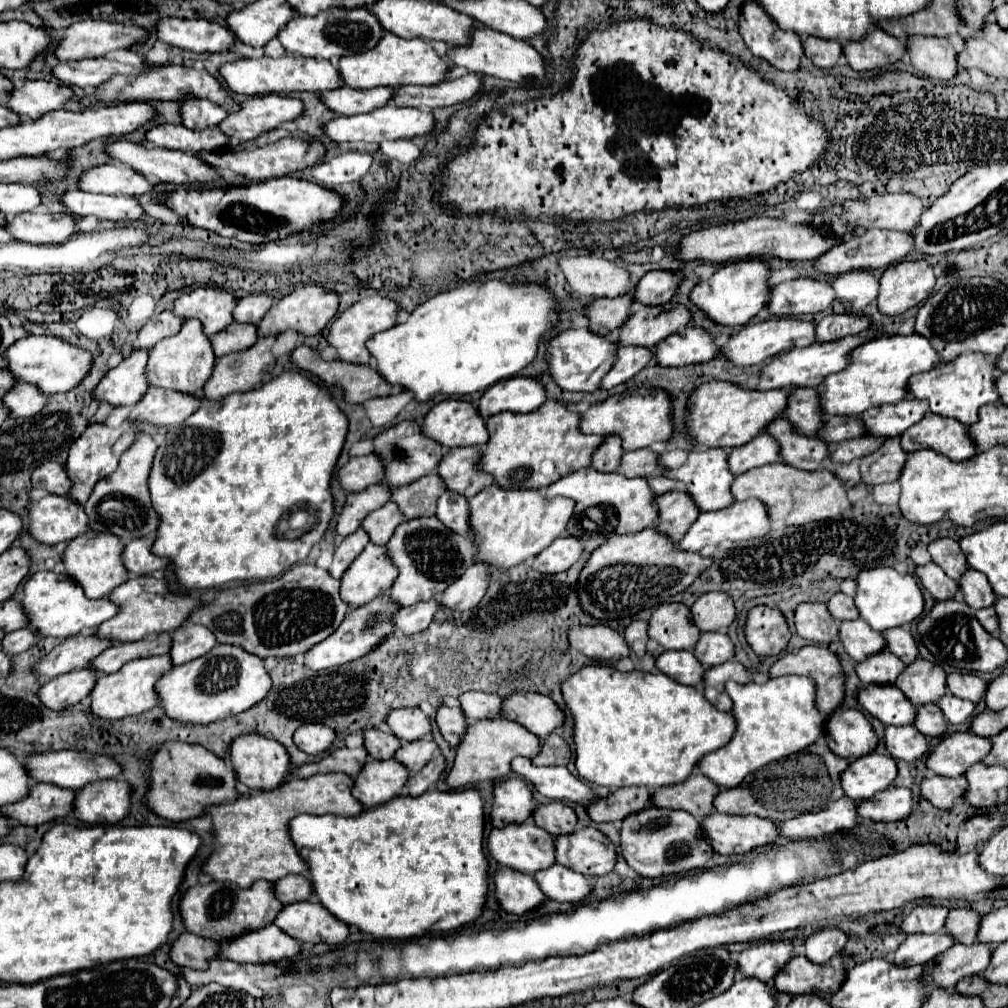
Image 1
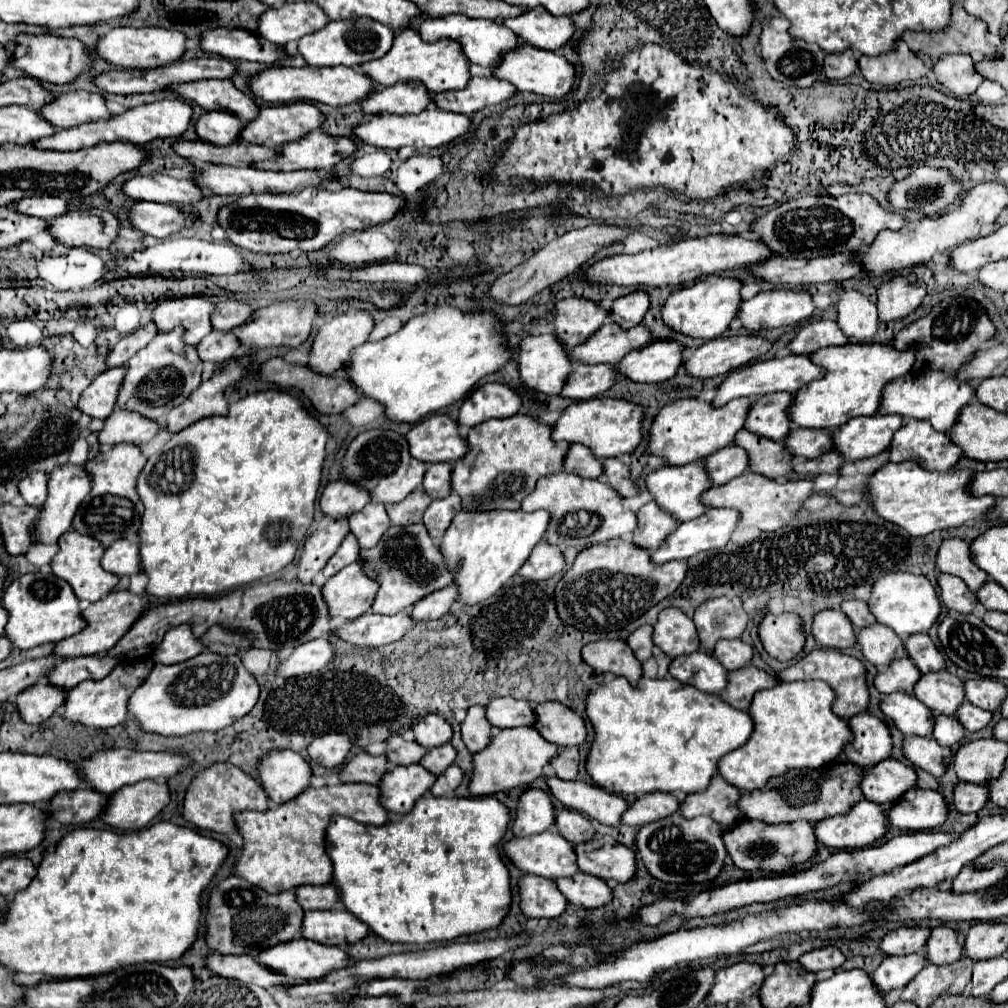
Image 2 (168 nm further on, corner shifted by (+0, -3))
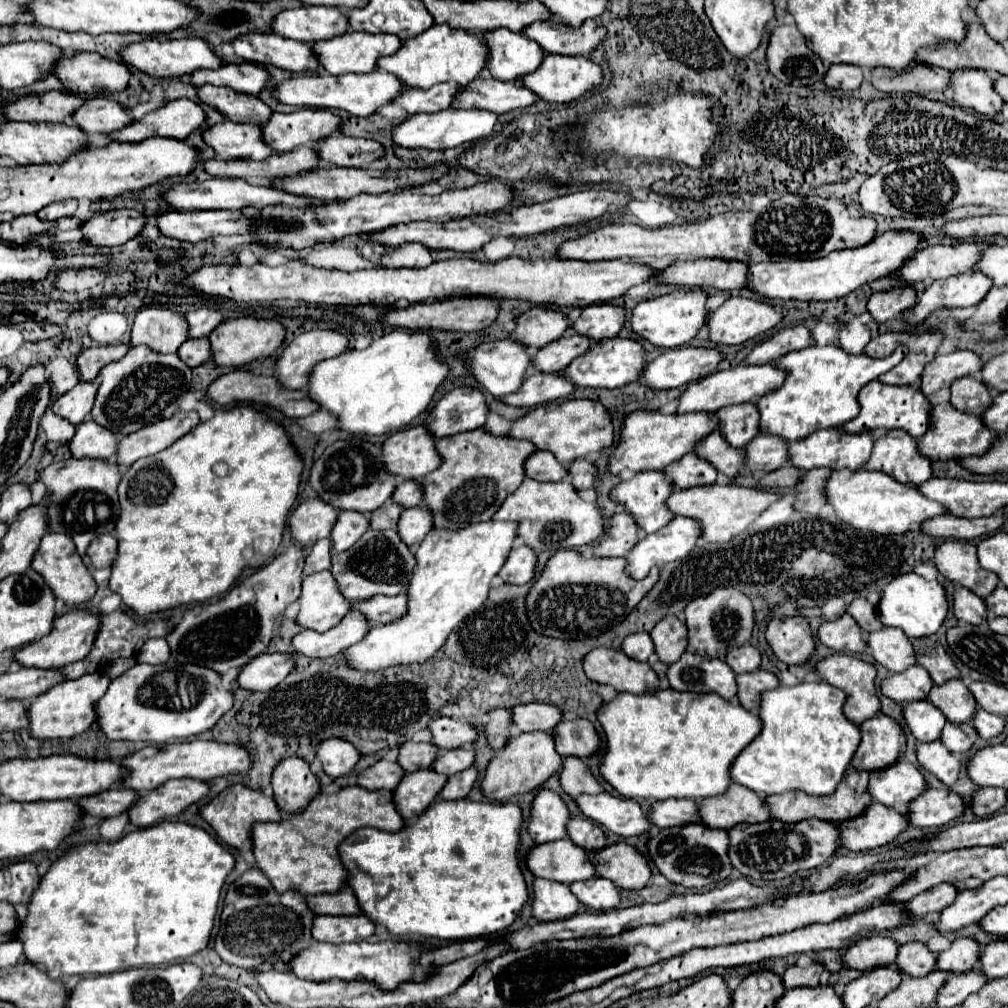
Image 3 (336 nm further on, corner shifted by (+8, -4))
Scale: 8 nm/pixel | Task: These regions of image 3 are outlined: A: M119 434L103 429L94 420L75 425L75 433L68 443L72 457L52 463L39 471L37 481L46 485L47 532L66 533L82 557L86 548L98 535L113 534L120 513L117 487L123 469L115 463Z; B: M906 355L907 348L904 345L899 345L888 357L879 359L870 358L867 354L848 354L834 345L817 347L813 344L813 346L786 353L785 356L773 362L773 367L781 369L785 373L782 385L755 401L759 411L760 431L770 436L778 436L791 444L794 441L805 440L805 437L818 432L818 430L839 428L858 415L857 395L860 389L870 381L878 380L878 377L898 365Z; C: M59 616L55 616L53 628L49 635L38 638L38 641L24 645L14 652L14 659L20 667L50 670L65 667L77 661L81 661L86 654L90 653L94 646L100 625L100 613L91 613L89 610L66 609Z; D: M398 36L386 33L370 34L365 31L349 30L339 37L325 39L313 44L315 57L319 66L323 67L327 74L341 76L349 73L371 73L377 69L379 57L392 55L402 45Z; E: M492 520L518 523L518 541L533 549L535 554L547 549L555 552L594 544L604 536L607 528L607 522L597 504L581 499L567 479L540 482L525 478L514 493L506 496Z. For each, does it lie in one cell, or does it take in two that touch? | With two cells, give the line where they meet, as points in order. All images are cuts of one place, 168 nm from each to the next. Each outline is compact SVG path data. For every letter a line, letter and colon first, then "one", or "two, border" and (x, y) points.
A: two, border (71, 458), (102, 458), (114, 462)
B: one
C: one
D: one
E: one

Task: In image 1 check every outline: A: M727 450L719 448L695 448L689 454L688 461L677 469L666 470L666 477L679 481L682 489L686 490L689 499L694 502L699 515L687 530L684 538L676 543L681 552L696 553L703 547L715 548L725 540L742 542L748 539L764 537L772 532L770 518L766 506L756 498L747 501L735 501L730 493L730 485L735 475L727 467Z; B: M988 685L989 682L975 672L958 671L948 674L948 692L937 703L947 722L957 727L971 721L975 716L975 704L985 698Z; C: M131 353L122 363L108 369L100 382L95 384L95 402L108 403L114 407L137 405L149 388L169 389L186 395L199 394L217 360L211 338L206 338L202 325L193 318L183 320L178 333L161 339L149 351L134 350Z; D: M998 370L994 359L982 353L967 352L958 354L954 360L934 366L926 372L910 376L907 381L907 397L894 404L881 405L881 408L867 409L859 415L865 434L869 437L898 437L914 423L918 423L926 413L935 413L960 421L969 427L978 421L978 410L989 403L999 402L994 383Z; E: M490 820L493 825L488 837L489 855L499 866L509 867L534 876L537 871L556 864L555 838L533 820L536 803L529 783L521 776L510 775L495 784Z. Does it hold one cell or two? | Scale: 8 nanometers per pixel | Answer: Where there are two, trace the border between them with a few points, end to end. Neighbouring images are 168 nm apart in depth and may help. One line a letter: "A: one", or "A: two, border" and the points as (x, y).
A: two, border (735, 502), (714, 510), (699, 512)
B: two, border (948, 692), (962, 698), (975, 703)
C: two, border (148, 351), (144, 375), (146, 384), (149, 387)
D: two, border (908, 395), (912, 395), (916, 399), (922, 399), (927, 404), (929, 411)
E: two, border (532, 818), (520, 823), (511, 823), (504, 827), (493, 828)

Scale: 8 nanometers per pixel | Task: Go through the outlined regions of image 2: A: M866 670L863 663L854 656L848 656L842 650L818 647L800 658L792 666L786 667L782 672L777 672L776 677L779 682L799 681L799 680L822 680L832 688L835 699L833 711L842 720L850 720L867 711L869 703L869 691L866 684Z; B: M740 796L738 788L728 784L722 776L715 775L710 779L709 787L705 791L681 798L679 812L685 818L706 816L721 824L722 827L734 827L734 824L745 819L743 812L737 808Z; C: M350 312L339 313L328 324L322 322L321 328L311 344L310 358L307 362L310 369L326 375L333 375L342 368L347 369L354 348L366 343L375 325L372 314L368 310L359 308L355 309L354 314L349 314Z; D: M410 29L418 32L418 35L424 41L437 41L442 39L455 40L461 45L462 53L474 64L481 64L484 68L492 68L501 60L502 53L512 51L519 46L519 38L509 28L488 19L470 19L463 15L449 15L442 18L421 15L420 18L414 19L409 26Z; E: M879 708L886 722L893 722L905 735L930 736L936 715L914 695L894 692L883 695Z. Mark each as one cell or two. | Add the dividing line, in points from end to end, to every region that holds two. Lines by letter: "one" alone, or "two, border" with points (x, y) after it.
A: one
B: one
C: one
D: one
E: one

